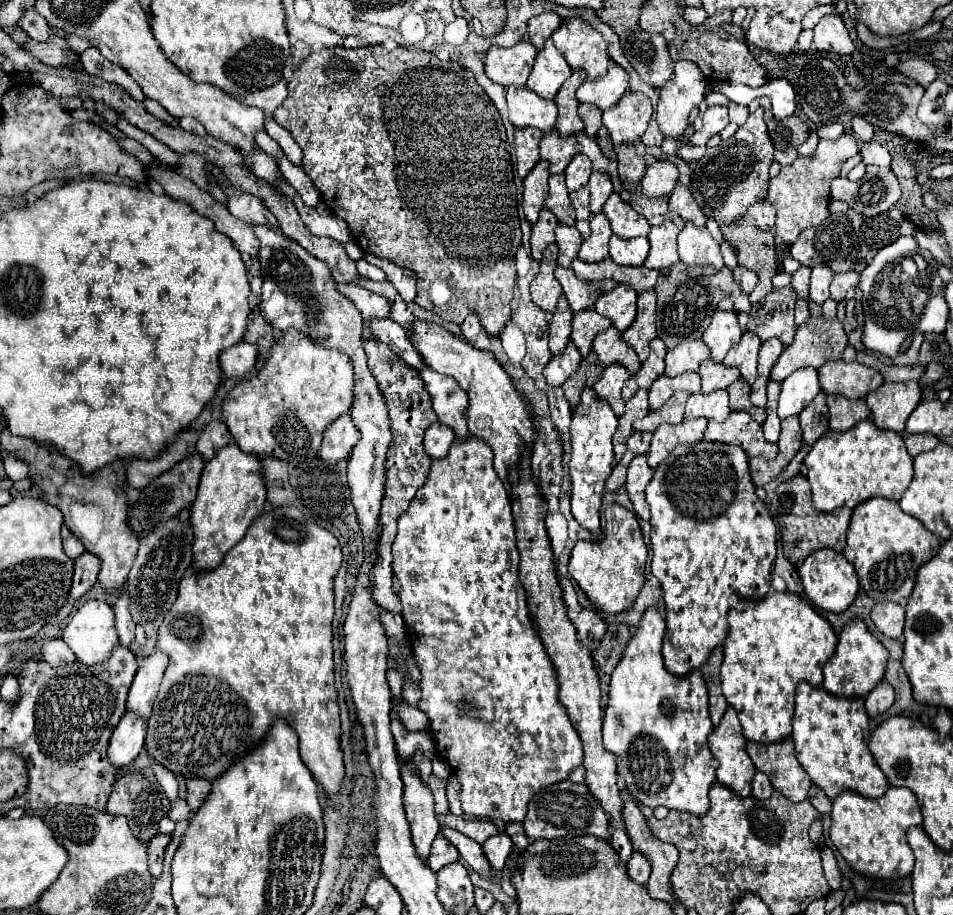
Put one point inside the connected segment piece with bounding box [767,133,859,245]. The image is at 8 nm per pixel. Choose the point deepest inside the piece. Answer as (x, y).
(800, 193)

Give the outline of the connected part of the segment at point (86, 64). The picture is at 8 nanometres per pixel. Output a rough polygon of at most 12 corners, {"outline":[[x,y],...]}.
{"outline":[[95,47],[79,55],[89,75],[125,87],[133,99],[145,99],[125,69],[109,63]]}

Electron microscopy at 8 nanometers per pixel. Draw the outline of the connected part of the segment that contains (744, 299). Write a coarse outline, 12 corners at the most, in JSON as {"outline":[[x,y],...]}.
{"outline":[[685,263],[661,269],[657,335],[699,339],[717,303],[752,303],[731,277]]}

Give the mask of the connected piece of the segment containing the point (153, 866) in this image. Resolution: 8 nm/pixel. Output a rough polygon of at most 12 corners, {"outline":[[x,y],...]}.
{"outline":[[157,833],[149,841],[149,871],[161,875],[171,835]]}

